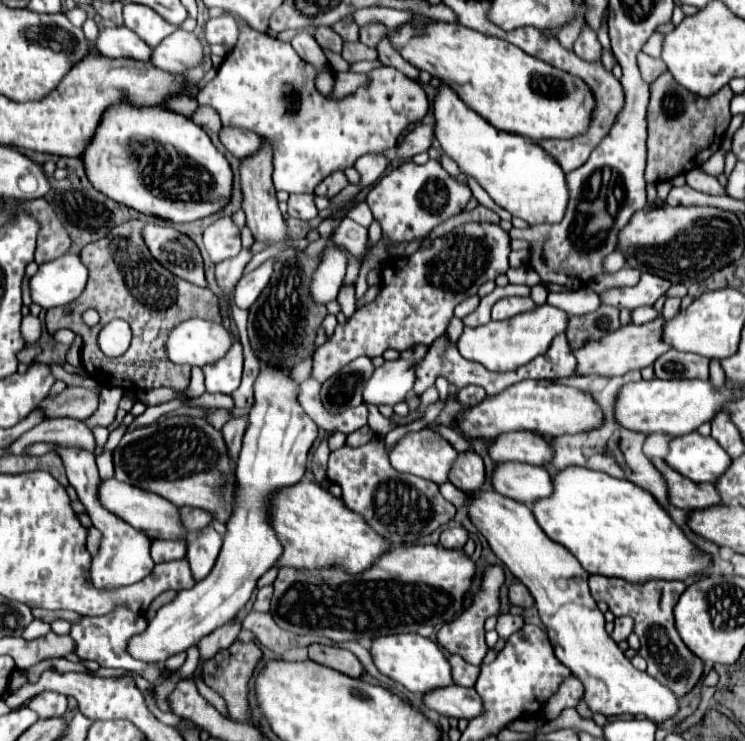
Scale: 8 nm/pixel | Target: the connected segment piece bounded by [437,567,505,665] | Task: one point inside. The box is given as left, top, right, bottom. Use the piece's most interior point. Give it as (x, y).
(465, 635)

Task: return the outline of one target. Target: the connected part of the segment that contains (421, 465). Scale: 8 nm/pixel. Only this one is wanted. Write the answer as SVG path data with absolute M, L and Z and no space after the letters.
M429 427L407 433L389 453L395 469L429 479L437 485L449 481L449 471L455 457L457 451L451 447L451 443Z

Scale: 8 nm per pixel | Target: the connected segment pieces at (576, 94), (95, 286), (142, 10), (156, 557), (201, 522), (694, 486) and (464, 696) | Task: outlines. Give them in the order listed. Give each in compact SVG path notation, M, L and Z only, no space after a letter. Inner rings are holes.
M435 21L425 29L413 29L407 23L397 29L391 41L411 65L445 81L475 113L499 131L545 141L575 139L587 133L591 125L595 95L579 77L531 57L503 39L485 37L457 23Z
M129 221L125 225L115 227L105 239L99 239L95 243L89 243L83 247L81 251L81 261L85 263L85 267L89 269L89 281L85 291L67 307L55 307L47 311L47 331L53 337L57 333L57 329L71 329L75 333L79 333L83 337L85 349L81 351L81 361L85 371L89 373L91 379L95 379L99 385L103 387L121 387L121 389L143 389L143 391L151 391L151 389L159 389L159 387L171 387L175 391L185 391L189 387L189 367L177 367L173 365L167 357L165 357L165 341L167 335L173 327L177 327L181 321L199 317L199 319L207 319L213 323L221 323L221 315L219 315L219 303L217 303L217 295L207 289L207 287L197 287L193 283L187 283L179 277L175 277L171 271L163 269L147 251L143 239L141 239L141 229L143 229L143 221ZM87 309L95 309L101 317L101 321L95 327L85 327L83 323L83 313ZM111 319L123 319L131 325L133 329L133 341L131 347L127 349L125 355L121 357L105 357L101 353L101 349L97 347L97 333L101 331L101 327L105 323L109 323Z
M127 3L123 7L123 19L125 25L135 31L151 49L177 29L175 25L167 23L161 15L157 15L151 7L139 3Z
M153 541L151 545L151 557L155 563L183 559L187 551L185 541Z
M181 507L181 517L183 517L183 525L187 525L189 533L209 527L213 521L211 513L207 513L203 509L195 509L195 507Z
M653 459L653 465L665 477L665 481L669 485L669 497L675 507L689 513L689 511L699 511L699 509L707 509L707 507L715 507L715 505L723 503L715 485L695 483L695 481L683 477L681 473L675 473L675 469L671 469L661 459Z
M451 685L447 689L435 689L423 695L423 701L429 709L455 719L471 721L473 717L479 717L485 713L483 701L473 687Z

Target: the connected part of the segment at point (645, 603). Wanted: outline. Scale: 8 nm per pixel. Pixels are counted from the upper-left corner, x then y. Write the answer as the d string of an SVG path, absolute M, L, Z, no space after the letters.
M591 575L589 589L595 601L605 601L613 615L629 615L635 621L633 633L641 641L639 655L647 661L647 673L667 685L677 697L683 697L695 687L703 675L703 661L693 655L681 641L675 621L673 607L677 605L681 593L687 589L683 581L647 581L645 585L631 585L623 579L613 579L605 575Z

